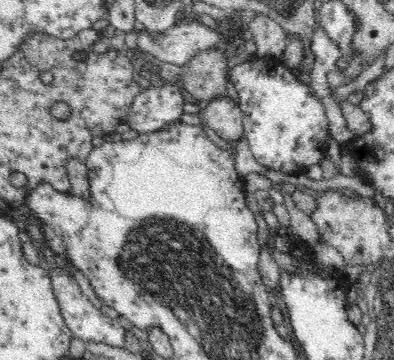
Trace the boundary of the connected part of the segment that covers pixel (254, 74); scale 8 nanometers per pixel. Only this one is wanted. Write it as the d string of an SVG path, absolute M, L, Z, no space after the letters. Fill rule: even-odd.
M250 59L229 69L227 75L238 93L243 117L243 137L248 140L248 145L260 165L282 173L297 173L322 161L326 156L323 139L329 134L328 117L311 86L300 81L295 70L282 65L278 60L272 62L268 59L267 65L258 59Z

